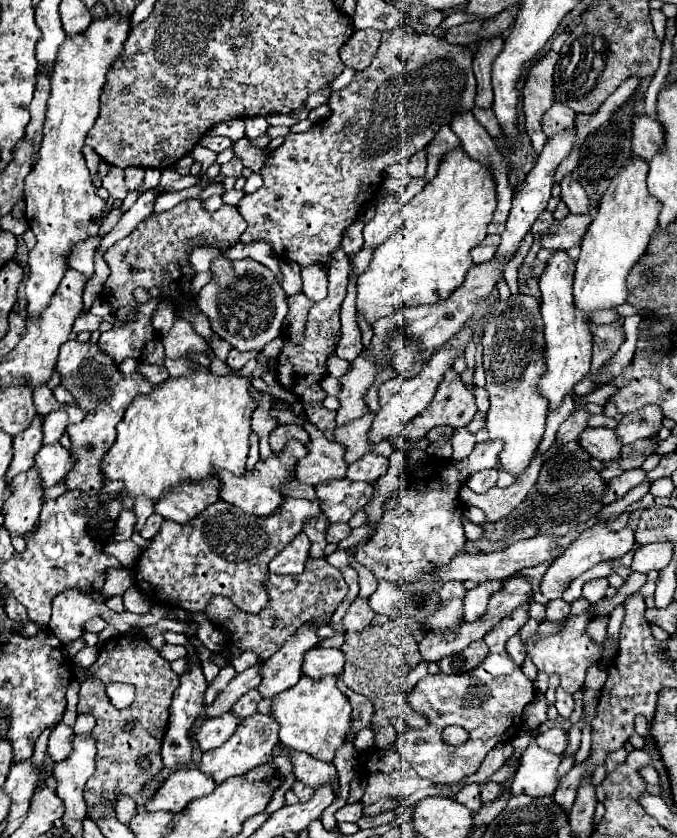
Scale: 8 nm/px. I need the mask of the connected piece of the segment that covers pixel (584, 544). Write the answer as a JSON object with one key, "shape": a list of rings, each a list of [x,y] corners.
{"shape":[[[602,522],[590,530],[586,530],[578,540],[574,540],[574,544],[560,556],[554,560],[554,564],[548,568],[548,572],[542,578],[540,584],[540,592],[544,594],[546,600],[556,600],[562,598],[562,592],[568,588],[568,584],[578,578],[580,574],[584,574],[586,570],[594,568],[598,562],[604,560],[612,560],[612,558],[620,558],[626,552],[630,552],[634,548],[634,532],[630,528],[624,528],[620,532],[612,532],[610,530],[610,522]]]}

